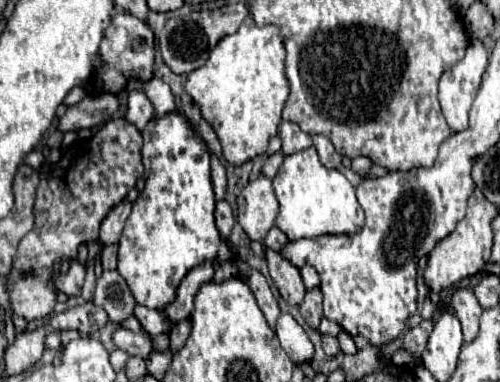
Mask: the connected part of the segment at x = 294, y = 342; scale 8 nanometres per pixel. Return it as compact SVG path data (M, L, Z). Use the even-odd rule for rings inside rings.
M282 313L276 321L276 335L280 339L282 349L288 353L288 357L296 363L308 363L314 357L314 345L308 339L306 331L296 323L296 319L288 313Z

